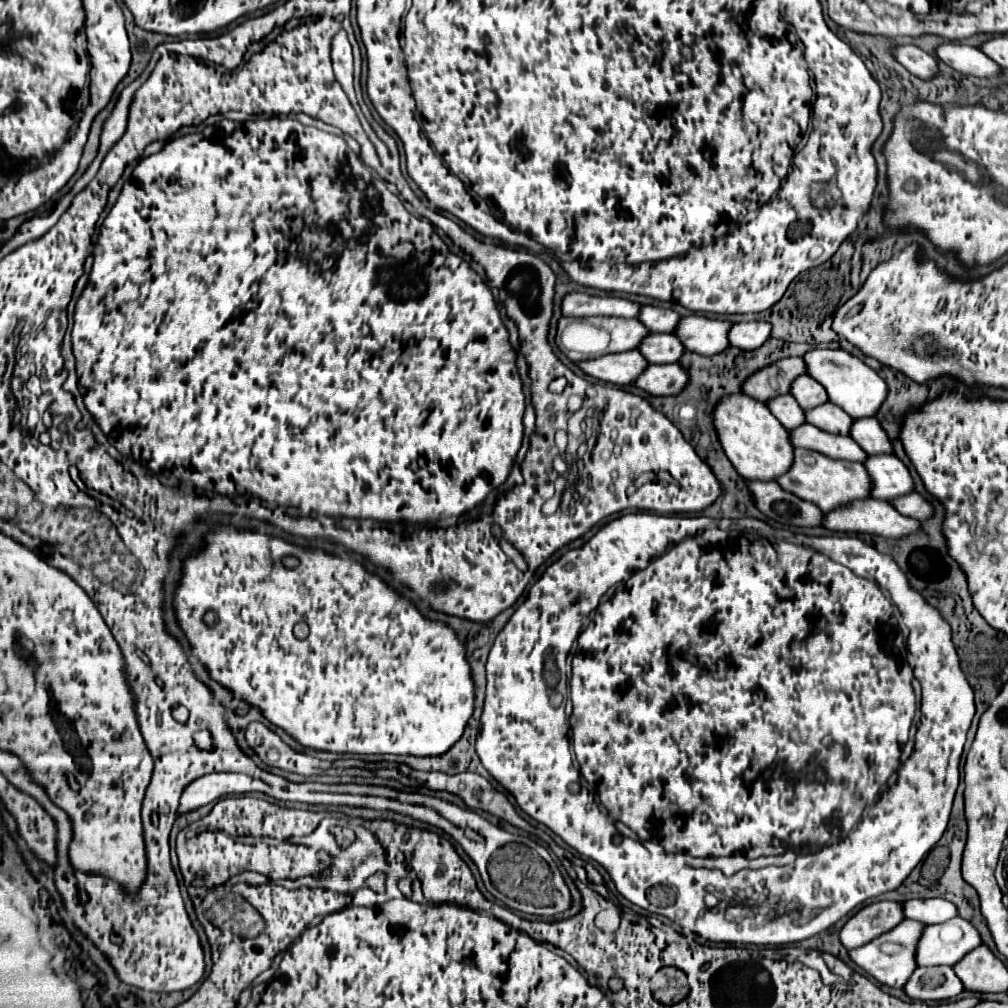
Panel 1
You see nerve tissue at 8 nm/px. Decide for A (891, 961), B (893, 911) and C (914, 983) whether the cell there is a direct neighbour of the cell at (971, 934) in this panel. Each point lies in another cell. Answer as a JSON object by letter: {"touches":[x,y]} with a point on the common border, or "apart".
{"A":{"touches":[917,947]},"B":"apart","C":{"touches":[935,965]}}

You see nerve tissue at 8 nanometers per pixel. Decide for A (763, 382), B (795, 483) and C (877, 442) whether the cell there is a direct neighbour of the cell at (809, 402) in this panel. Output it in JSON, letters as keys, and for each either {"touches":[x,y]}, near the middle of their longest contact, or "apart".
{"A":{"touches":[794,380]},"B":"apart","C":"apart"}

